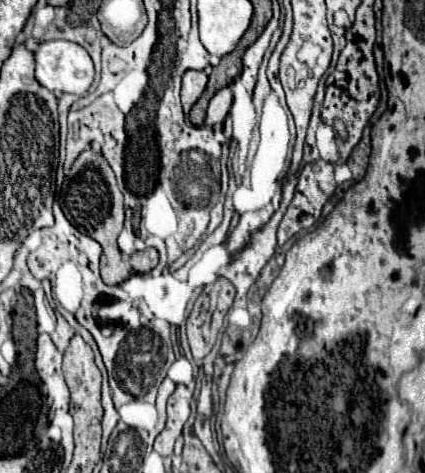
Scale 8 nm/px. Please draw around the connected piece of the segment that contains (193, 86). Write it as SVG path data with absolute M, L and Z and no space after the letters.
M186 71L182 77L182 107L184 113L188 115L190 107L196 103L196 99L202 95L204 87L206 87L206 73L204 71Z

